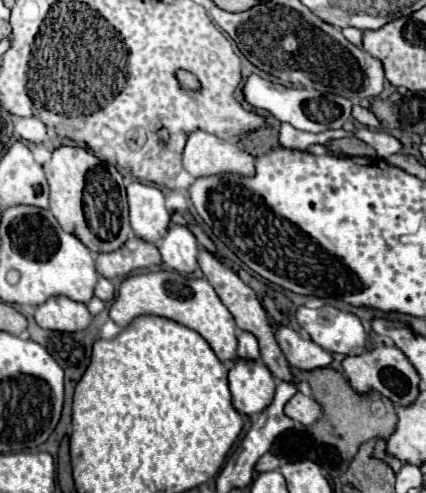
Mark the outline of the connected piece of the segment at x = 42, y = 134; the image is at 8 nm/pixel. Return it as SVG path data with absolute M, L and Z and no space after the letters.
M26 117L16 123L16 133L32 143L44 143L46 141L46 125L38 117Z

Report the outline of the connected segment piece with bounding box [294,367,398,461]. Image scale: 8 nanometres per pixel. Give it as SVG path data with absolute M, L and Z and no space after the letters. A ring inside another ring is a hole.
M330 367L314 369L314 371L300 371L300 373L296 373L294 379L296 379L296 383L306 381L312 389L312 397L322 405L320 421L316 421L312 427L308 427L310 435L314 437L316 443L334 447L344 461L350 461L358 453L358 447L362 443L372 441L372 439L390 437L390 433L394 433L396 421L398 421L394 405L390 399L382 397L380 393L372 391L366 395L358 395L348 385L344 375Z

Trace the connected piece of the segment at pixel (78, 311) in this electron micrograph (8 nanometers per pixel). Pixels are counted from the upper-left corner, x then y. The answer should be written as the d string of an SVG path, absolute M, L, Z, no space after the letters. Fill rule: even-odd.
M52 297L36 309L34 319L44 329L76 333L90 325L92 315L84 303L70 301L68 297Z

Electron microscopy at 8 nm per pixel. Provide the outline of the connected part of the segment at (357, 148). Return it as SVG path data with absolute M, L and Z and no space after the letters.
M344 137L344 139L334 139L326 143L334 153L344 153L344 155L362 155L362 157L374 157L376 151L366 145L364 141L356 137Z

